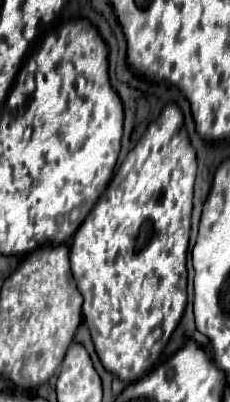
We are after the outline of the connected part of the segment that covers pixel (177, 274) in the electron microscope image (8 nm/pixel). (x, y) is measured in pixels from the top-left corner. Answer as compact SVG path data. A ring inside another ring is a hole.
M168 104L144 130L138 144L128 152L116 176L94 204L92 212L72 236L70 268L84 298L84 322L90 328L104 368L126 384L142 378L154 368L162 348L182 318L186 306L186 252L194 180L196 152L188 140L180 108Z

